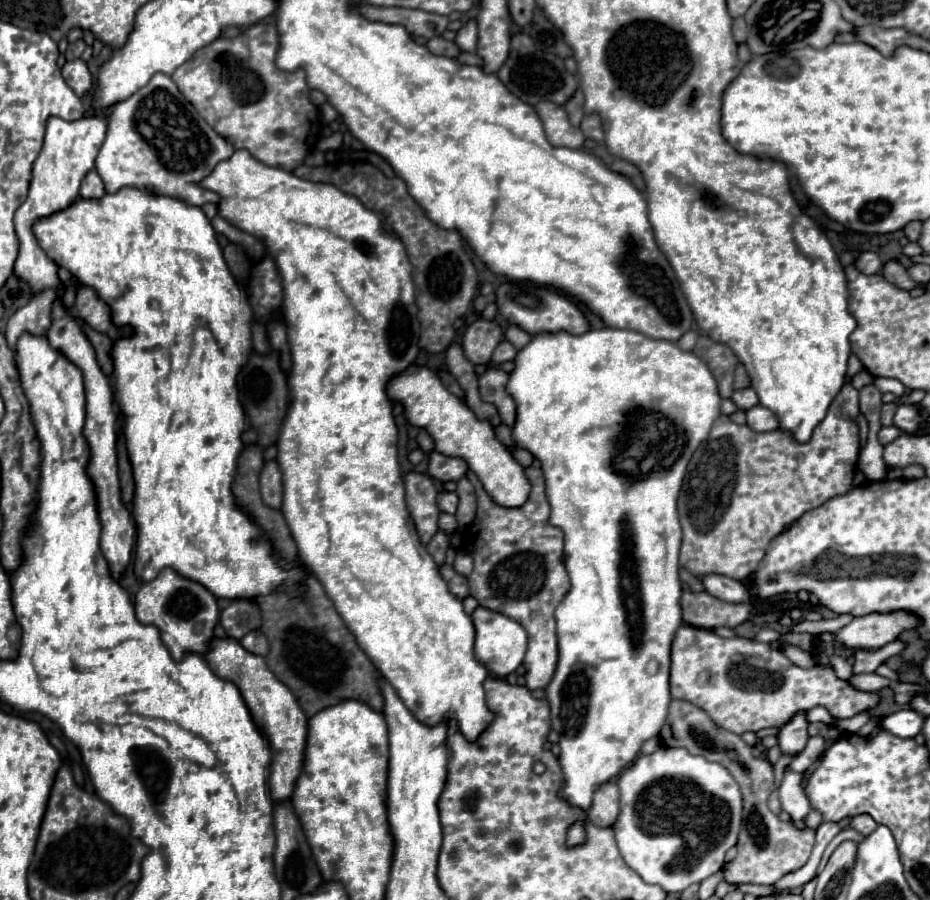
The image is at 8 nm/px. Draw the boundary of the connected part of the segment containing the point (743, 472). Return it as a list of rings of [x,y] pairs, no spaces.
[[[846,382],[828,408],[826,418],[816,426],[810,442],[806,444],[798,444],[782,430],[752,432],[748,426],[734,424],[728,416],[718,416],[710,430],[708,442],[700,444],[688,464],[688,474],[682,482],[678,498],[680,524],[684,532],[680,550],[682,568],[686,568],[696,578],[704,578],[708,574],[724,574],[736,580],[746,578],[764,558],[770,540],[788,524],[798,520],[804,512],[818,508],[832,496],[852,490],[852,478],[858,470],[856,466],[860,454],[856,426],[858,414],[858,390]]]

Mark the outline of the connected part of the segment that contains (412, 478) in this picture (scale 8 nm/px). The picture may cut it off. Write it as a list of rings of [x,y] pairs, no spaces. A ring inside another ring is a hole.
[[[406,474],[406,504],[408,512],[416,524],[418,536],[422,544],[428,544],[432,536],[438,532],[438,488],[434,480],[426,474]]]

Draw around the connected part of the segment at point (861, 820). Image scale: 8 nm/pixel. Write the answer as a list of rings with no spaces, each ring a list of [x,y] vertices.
[[[856,816],[850,820],[850,828],[854,828],[856,832],[860,832],[862,836],[868,836],[876,830],[876,822],[870,818],[870,816]]]

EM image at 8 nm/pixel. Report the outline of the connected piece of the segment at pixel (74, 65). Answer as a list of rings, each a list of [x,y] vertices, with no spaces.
[[[76,58],[76,60],[68,60],[62,66],[62,76],[66,80],[66,84],[76,92],[76,96],[84,96],[90,88],[92,88],[92,76],[88,72],[88,66],[84,64],[84,60]]]

